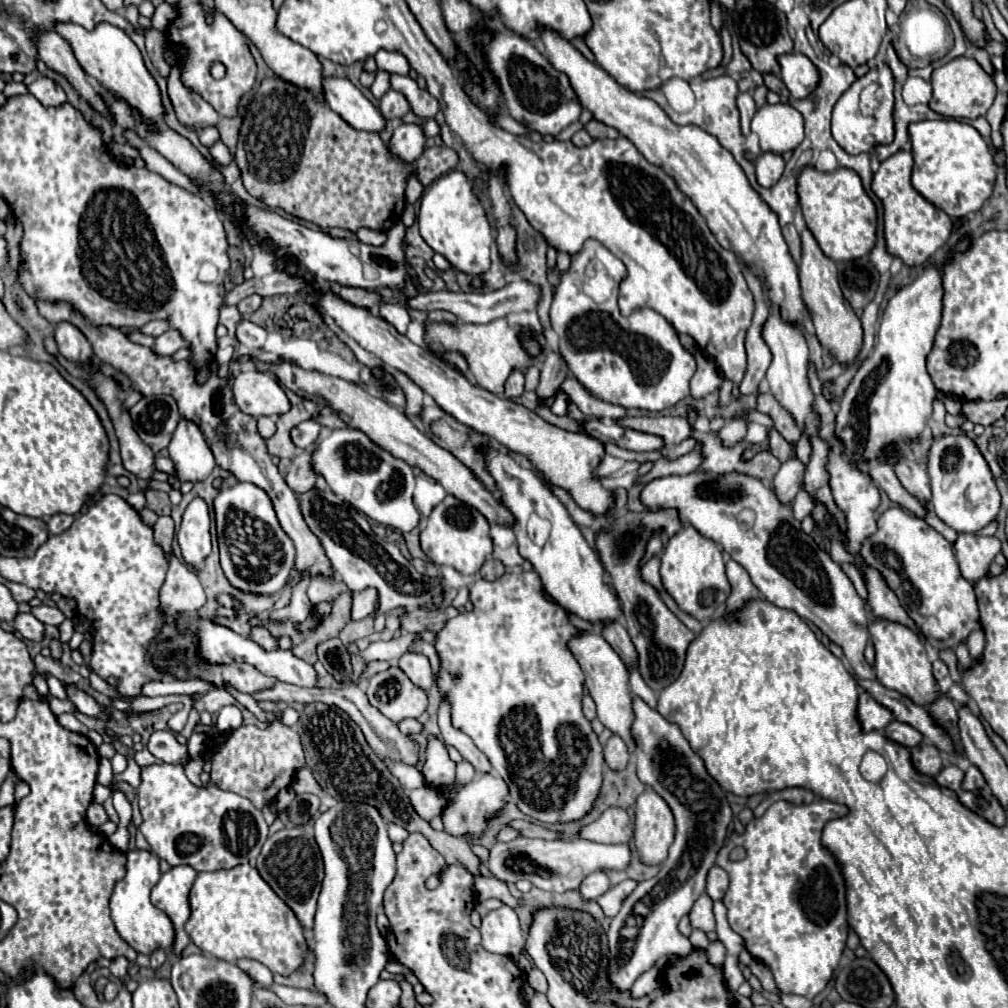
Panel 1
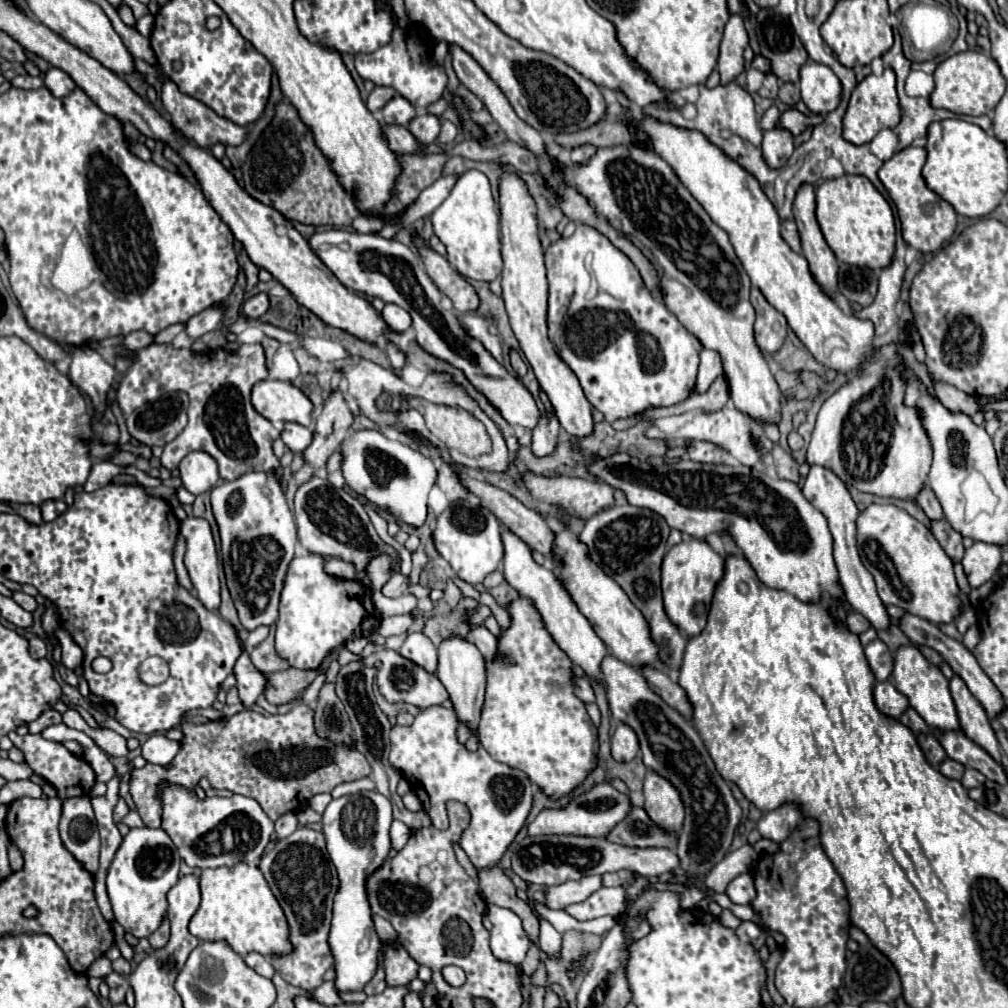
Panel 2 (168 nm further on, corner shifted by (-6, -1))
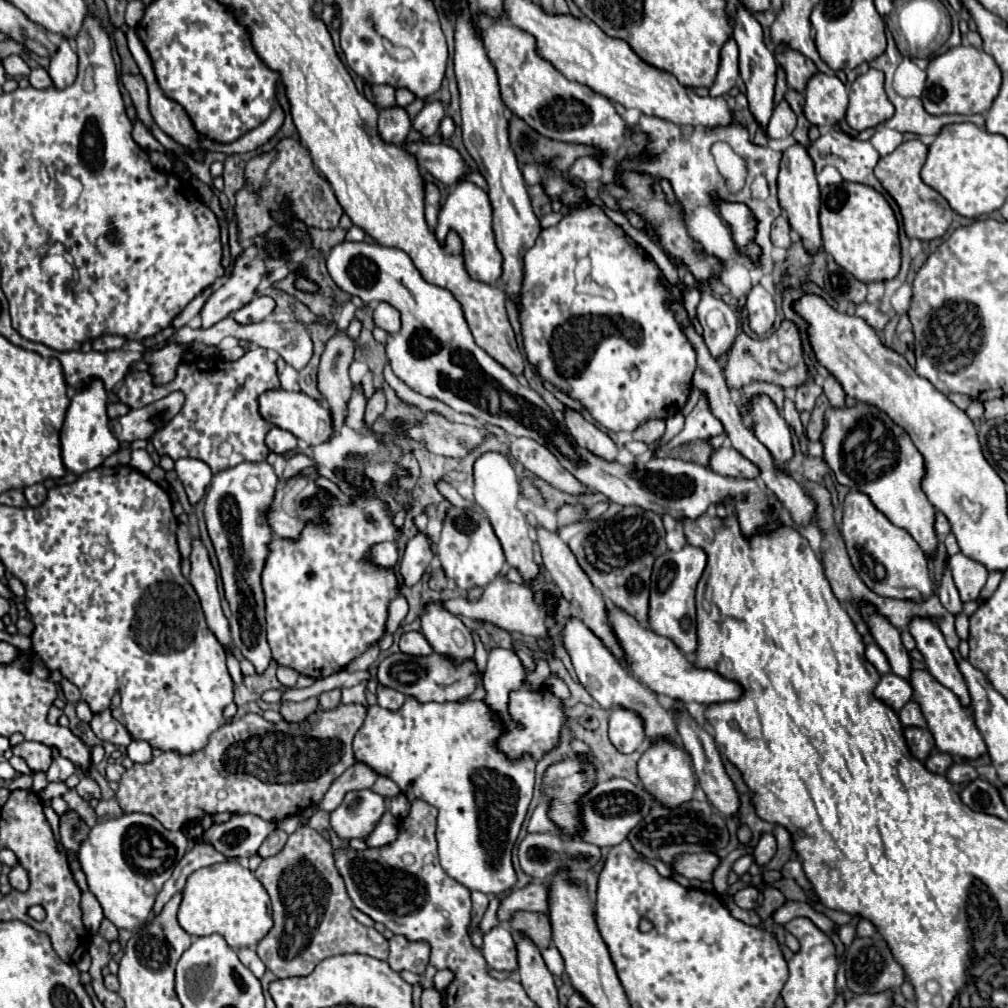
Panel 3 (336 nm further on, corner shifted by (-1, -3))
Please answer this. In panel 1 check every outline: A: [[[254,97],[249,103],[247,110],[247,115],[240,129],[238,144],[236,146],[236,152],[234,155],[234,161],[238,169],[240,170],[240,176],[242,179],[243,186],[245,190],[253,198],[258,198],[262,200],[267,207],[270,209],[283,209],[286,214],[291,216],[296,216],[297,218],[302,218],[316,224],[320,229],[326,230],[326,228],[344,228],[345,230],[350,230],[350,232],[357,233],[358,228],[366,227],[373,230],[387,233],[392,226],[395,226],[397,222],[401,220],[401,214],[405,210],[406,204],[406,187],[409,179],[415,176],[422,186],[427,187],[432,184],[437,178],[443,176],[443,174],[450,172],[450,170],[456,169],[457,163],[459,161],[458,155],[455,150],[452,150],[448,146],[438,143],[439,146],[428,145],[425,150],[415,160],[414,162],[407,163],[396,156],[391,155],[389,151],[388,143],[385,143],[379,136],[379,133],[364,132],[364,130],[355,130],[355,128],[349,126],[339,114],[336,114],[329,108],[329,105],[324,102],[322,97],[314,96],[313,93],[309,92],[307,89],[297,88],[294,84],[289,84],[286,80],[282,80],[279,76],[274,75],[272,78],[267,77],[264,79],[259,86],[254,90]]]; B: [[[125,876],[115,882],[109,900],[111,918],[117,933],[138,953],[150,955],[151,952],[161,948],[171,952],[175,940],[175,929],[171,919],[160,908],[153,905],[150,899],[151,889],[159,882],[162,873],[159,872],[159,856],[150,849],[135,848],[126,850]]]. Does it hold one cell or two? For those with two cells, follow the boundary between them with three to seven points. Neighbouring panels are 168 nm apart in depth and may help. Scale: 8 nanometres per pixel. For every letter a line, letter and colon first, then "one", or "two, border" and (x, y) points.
A: one
B: one

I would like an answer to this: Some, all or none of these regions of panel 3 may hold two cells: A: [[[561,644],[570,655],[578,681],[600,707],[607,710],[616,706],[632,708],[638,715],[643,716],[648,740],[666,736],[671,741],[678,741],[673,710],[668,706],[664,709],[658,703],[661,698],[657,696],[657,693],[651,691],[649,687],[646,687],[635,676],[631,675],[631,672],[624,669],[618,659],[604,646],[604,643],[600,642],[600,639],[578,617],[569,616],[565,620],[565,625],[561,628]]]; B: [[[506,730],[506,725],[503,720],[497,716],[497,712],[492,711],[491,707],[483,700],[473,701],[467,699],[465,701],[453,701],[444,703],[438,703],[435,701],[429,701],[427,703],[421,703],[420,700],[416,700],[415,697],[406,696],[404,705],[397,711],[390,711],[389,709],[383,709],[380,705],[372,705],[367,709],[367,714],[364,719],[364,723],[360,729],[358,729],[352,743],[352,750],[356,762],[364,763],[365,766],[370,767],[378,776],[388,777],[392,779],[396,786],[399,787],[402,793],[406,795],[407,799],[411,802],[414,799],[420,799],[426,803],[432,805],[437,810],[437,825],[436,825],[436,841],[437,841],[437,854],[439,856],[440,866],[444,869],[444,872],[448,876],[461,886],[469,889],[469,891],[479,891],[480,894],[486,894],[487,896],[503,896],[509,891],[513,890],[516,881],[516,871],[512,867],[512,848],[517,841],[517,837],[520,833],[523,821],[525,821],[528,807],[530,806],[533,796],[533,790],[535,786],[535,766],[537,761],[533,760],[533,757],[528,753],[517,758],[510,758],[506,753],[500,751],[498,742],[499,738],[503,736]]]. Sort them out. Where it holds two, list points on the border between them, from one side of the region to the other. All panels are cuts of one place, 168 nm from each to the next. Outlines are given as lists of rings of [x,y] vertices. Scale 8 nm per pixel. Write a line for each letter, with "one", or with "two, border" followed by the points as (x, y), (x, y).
A: one
B: one

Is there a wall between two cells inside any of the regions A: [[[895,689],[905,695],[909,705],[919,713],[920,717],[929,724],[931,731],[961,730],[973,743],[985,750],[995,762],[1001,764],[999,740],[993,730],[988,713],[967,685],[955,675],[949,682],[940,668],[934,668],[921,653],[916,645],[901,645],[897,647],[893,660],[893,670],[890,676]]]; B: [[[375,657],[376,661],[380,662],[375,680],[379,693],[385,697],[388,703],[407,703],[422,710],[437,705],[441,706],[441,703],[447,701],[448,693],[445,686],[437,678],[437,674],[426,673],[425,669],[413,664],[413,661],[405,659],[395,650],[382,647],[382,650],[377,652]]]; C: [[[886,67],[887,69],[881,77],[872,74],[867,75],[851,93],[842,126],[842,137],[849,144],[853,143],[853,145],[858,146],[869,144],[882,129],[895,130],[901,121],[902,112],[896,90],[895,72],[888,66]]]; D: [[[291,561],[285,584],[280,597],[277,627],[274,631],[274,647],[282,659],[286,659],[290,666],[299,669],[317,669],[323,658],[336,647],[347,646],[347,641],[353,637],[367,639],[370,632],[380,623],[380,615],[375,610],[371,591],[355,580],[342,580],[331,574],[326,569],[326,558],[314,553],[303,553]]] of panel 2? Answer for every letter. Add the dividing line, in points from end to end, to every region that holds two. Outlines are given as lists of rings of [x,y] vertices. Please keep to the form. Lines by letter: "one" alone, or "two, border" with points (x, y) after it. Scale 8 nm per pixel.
A: two, border (950, 682), (948, 684), (950, 695), (956, 706), (960, 729)
B: one
C: one
D: one

